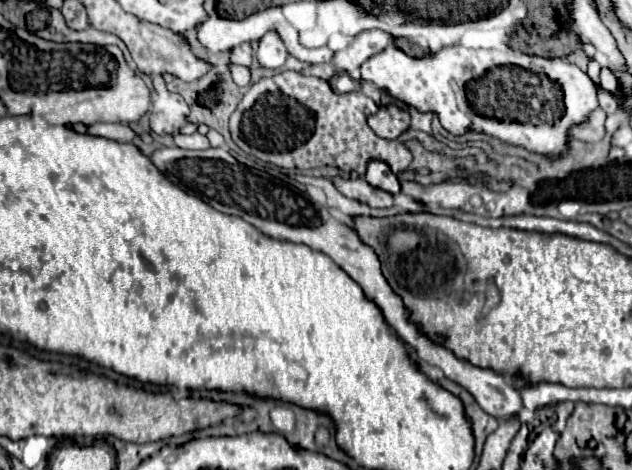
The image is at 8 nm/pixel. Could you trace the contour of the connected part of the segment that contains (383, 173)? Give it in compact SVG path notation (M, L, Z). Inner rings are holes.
M370 161L368 165L368 171L366 171L366 181L376 187L376 189L382 189L386 193L400 193L402 191L402 185L398 181L398 177L390 171L390 167L382 161Z

